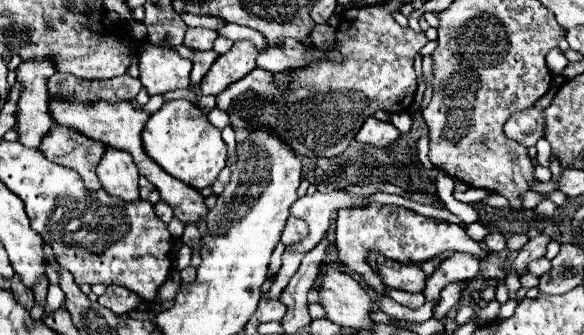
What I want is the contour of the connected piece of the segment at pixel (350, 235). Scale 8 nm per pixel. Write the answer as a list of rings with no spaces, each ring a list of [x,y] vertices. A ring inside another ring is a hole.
[[[375,203],[375,205],[363,207],[363,209],[339,209],[337,233],[335,235],[337,235],[335,245],[337,245],[339,261],[345,263],[351,271],[359,273],[363,277],[363,281],[369,287],[373,287],[375,291],[383,291],[385,283],[365,263],[369,249],[377,249],[387,259],[401,261],[401,263],[425,261],[425,259],[431,259],[431,257],[445,253],[445,251],[469,253],[469,255],[477,257],[479,263],[483,263],[489,257],[489,253],[485,249],[481,249],[477,241],[469,239],[467,233],[459,225],[439,221],[439,219],[429,219],[429,217],[423,217],[415,211],[409,211],[405,207],[395,207],[395,205]]]

